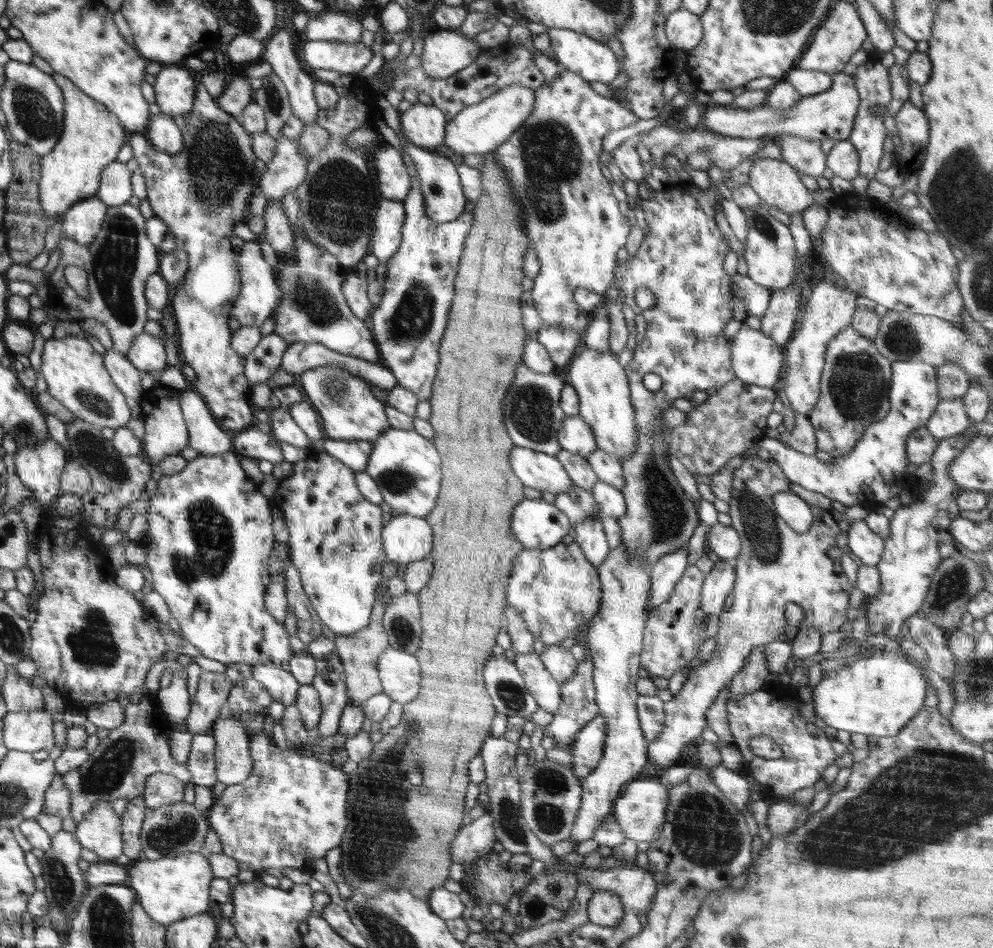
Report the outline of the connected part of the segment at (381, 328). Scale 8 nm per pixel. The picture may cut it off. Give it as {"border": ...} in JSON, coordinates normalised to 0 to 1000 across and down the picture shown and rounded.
{"border":[[[408,161],[404,165],[414,184],[413,203],[405,212],[409,228],[405,238],[404,258],[387,277],[390,283],[390,288],[386,293],[388,307],[383,321],[375,327],[371,342],[374,345],[373,349],[380,363],[379,367],[385,383],[397,395],[401,406],[414,411],[423,423],[426,423],[432,421],[436,415],[435,406],[443,381],[441,367],[451,340],[456,312],[458,311],[458,293],[466,269],[468,253],[475,241],[475,224],[467,224],[456,235],[441,236],[441,234],[435,234],[433,230],[429,230],[427,217],[425,217],[426,207],[417,172],[411,162]]]}

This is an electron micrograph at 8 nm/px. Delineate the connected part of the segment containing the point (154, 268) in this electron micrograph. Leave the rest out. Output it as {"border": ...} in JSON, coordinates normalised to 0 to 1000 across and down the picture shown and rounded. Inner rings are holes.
{"border":[[[132,212],[123,217],[109,218],[107,229],[103,234],[101,245],[91,257],[75,255],[62,249],[57,257],[60,261],[60,277],[48,295],[49,314],[48,329],[51,333],[59,333],[63,329],[68,335],[82,338],[95,335],[109,346],[113,355],[115,370],[129,372],[134,360],[145,351],[145,342],[149,340],[147,326],[149,316],[146,314],[146,304],[151,291],[160,287],[160,261],[147,251],[145,230],[137,214]],[[66,281],[79,281],[88,289],[89,315],[83,315],[64,293]]]}

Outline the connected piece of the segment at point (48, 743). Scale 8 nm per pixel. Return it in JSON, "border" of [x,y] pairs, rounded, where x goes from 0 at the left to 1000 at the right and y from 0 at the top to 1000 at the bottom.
{"border":[[[41,750],[7,751],[3,761],[3,782],[8,791],[34,793],[50,792],[54,787],[53,754]]]}

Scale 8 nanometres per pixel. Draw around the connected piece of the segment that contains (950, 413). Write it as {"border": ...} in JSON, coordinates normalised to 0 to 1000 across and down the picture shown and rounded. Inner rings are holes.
{"border":[[[948,421],[932,450],[945,464],[972,456],[978,449],[970,421]]]}

